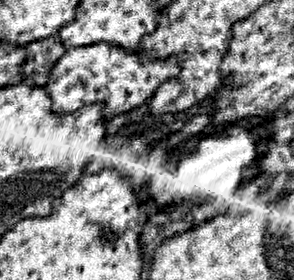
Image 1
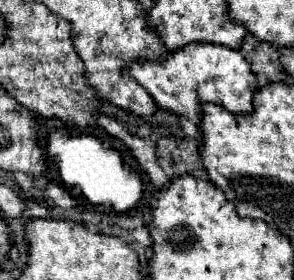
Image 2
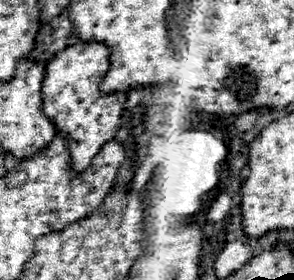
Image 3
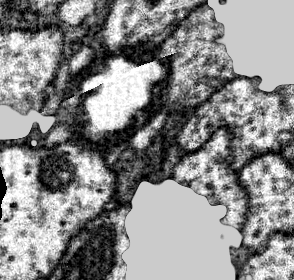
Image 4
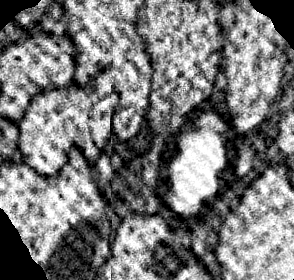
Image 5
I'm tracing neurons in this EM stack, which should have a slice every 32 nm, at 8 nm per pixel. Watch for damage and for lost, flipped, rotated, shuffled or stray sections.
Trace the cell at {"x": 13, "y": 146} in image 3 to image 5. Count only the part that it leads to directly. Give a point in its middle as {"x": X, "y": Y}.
{"x": 26, "y": 68}

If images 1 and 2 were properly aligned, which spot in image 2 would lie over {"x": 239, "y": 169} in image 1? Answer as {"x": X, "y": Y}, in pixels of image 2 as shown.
{"x": 60, "y": 166}

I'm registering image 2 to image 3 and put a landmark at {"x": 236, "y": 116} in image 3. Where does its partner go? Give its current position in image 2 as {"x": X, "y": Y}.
{"x": 152, "y": 229}

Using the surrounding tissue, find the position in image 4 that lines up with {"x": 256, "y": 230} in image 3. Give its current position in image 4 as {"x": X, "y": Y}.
{"x": 50, "y": 27}

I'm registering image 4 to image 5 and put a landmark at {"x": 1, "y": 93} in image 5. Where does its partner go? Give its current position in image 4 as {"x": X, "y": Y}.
{"x": 264, "y": 242}

